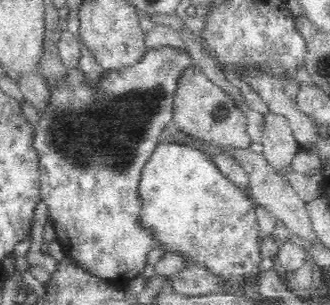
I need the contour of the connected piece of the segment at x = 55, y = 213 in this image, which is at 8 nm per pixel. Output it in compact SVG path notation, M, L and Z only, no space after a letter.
M162 44L162 46L154 46L154 48L146 51L146 56L142 58L136 66L130 66L124 70L116 70L116 72L107 73L107 77L101 86L101 91L92 91L82 83L82 73L78 70L69 70L69 77L67 83L61 91L54 91L51 96L51 105L47 116L40 116L40 120L35 129L34 144L38 151L40 160L40 174L39 183L41 186L41 200L47 205L49 211L49 218L51 223L51 237L54 237L61 244L63 252L72 258L80 267L87 270L90 274L103 278L104 280L119 280L119 282L126 282L138 275L141 275L145 268L145 261L147 253L152 249L152 237L146 229L136 227L136 218L138 218L138 211L141 210L141 205L136 195L136 188L140 182L140 174L142 174L143 166L146 164L154 149L161 142L161 139L166 132L166 125L172 121L172 106L177 93L179 82L186 70L196 68L196 62L189 55L186 46L170 46L169 44Z

